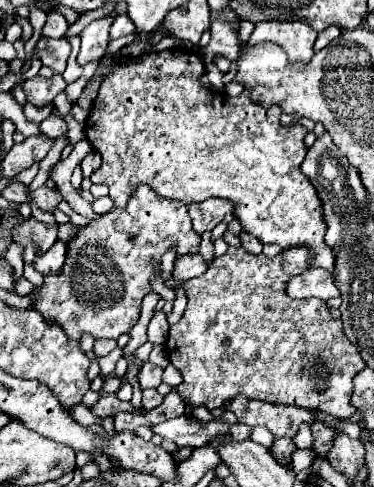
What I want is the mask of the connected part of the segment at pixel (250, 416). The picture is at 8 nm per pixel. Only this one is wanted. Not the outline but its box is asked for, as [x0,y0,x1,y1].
[223,396,315,438]

